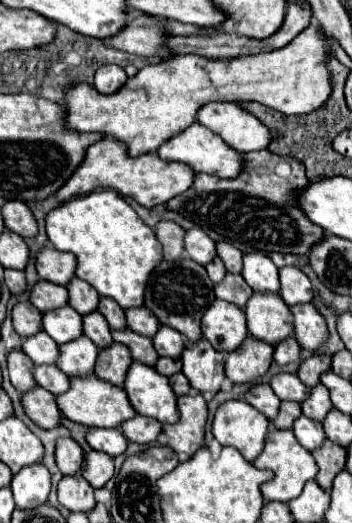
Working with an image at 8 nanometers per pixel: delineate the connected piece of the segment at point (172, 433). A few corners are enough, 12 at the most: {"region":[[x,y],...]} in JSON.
{"region":[[198,391],[176,399],[180,419],[162,425],[176,453],[204,445],[206,401]]}

